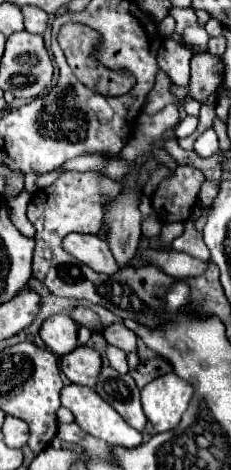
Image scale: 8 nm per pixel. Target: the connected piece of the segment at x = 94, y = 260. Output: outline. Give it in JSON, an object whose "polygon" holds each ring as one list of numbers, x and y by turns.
{"polygon":[[71,233,63,239,63,247,75,255,79,261,85,265,93,267,97,273,113,275,117,273,117,263,109,251,109,245,105,239,97,235,81,235,81,233]]}

